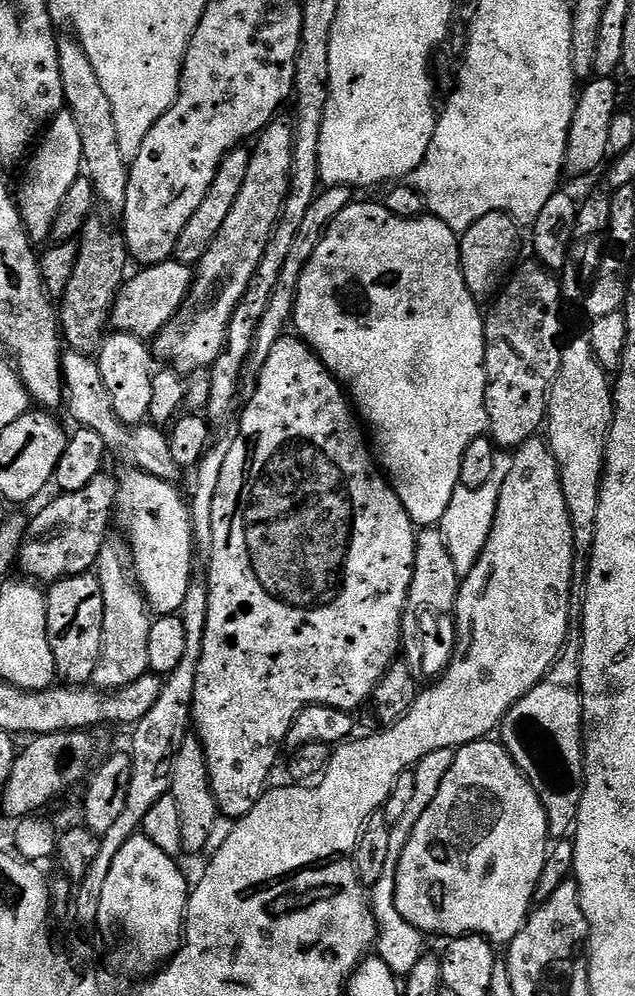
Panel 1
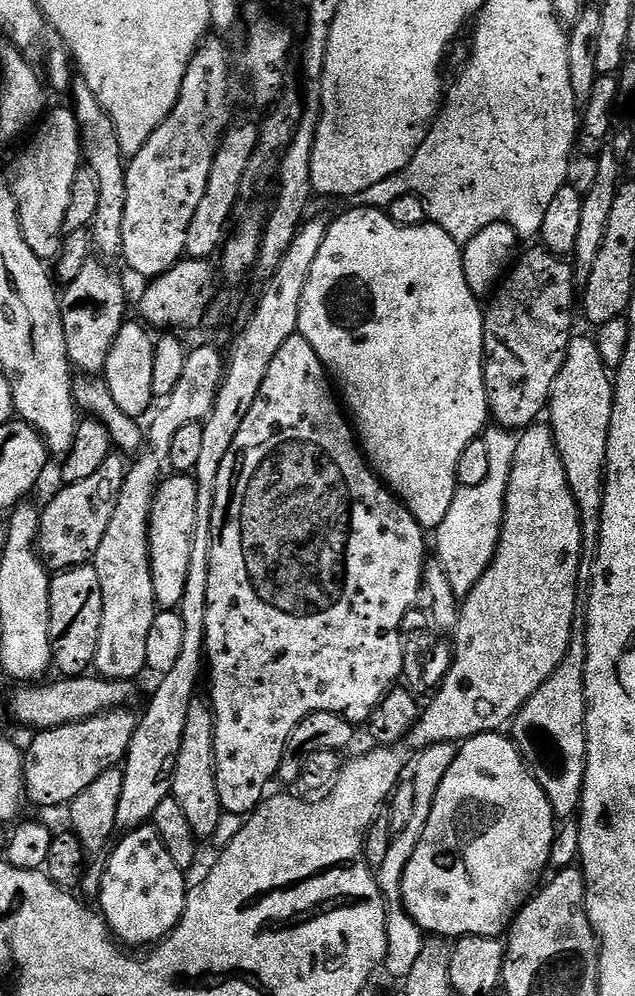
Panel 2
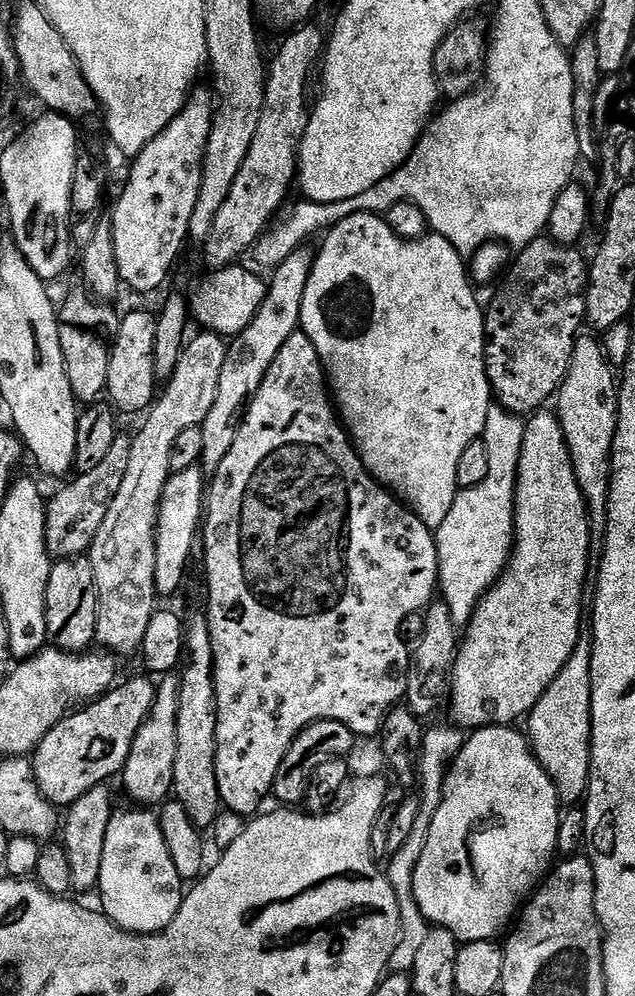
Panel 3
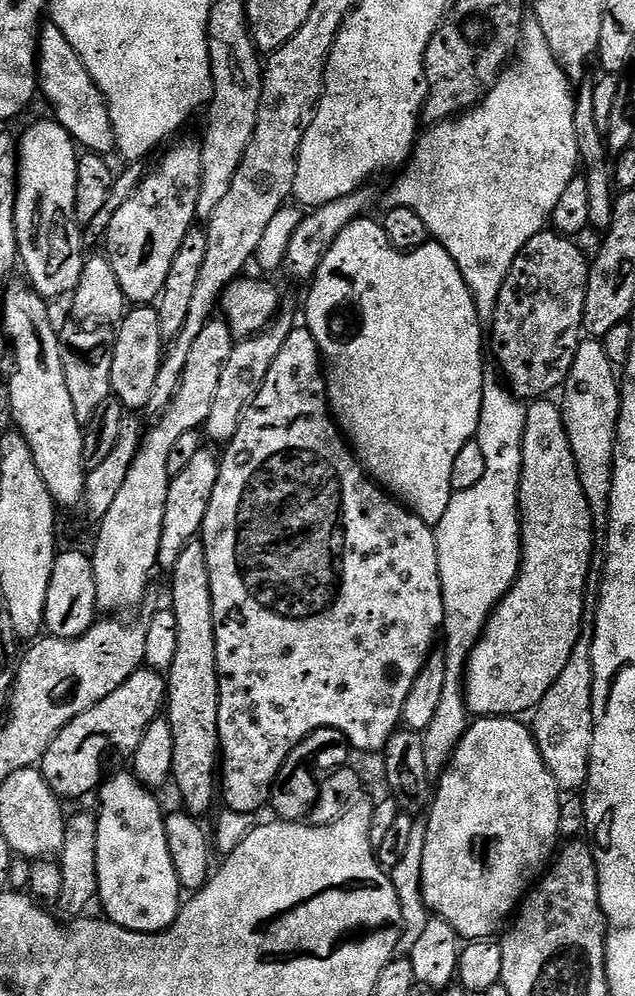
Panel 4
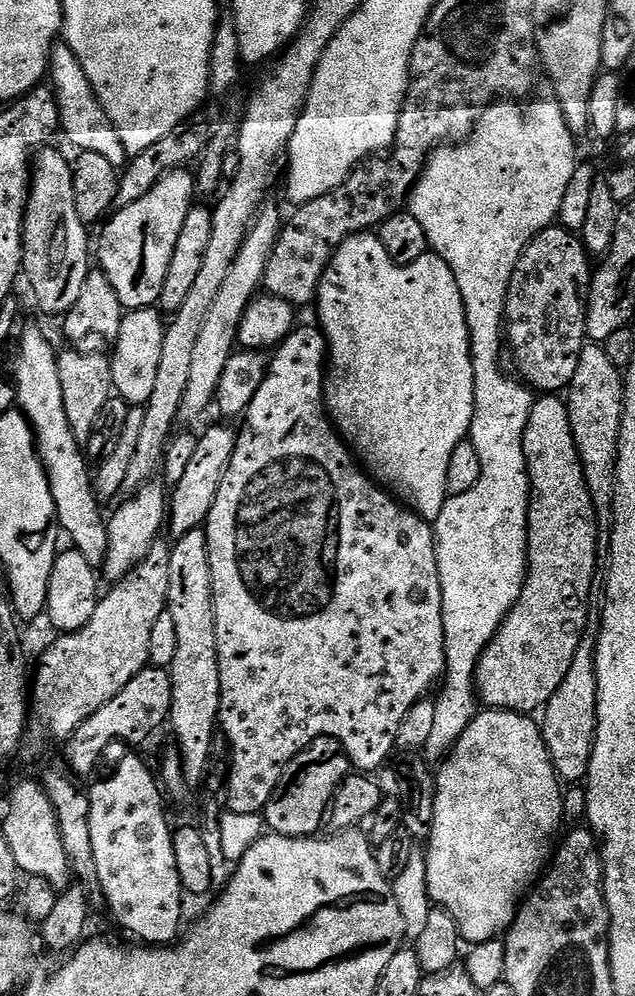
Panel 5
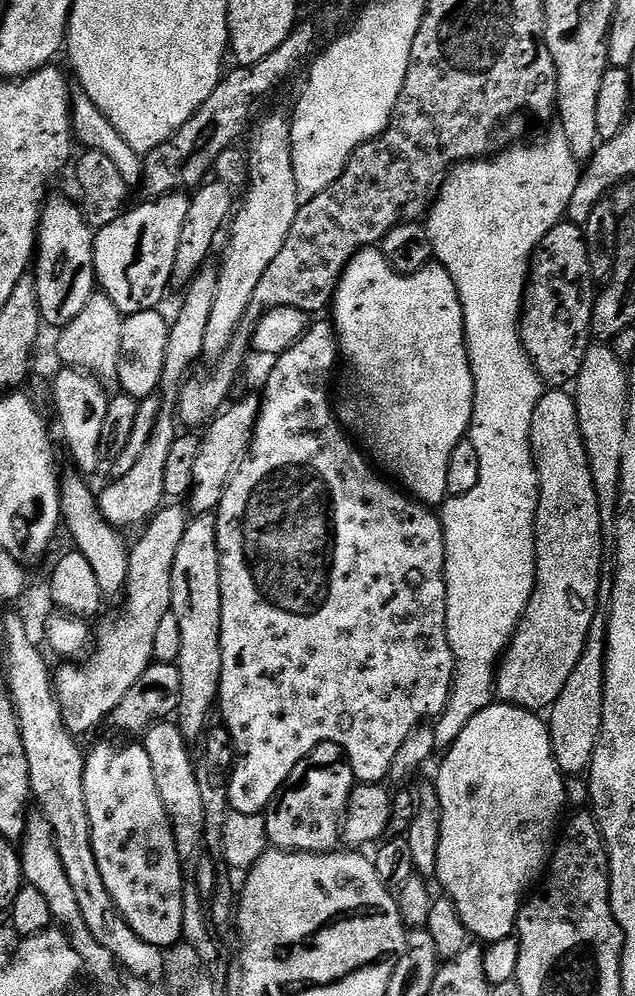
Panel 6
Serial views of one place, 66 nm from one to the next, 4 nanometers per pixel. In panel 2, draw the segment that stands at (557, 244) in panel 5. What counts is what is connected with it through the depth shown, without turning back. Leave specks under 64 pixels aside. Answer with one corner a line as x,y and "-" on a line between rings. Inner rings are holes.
543,246
535,247
536,248
530,249
525,256
523,253
523,255
515,261
514,267
509,271
506,279
499,285
498,291
491,301
493,304
490,306
487,305
484,313
484,385
488,391
488,410
491,419
495,421
499,427
509,430
523,430
528,428
532,424
537,423
537,421
545,415
546,409
552,398
554,378
558,378
558,374
562,370
562,362
566,362
566,350
574,335
574,329
572,329
572,315
574,315
575,312
577,315
578,312
578,288
573,265
569,263
565,257
556,256

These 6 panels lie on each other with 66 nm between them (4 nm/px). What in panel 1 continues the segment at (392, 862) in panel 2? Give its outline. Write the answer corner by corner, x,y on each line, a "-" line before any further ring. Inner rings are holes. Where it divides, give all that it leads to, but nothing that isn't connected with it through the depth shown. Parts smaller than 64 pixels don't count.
445,746
442,750
434,750
434,754
426,754
426,758
422,758
415,764
414,799
410,802
410,810
406,810
406,813
402,814
402,818
390,826
389,853
386,854
385,869
381,878
372,885
370,890
370,903
376,922
376,954
380,960
390,966
390,970
397,976
406,976
417,965
426,950
423,933
406,922
402,918
402,914
398,912
396,904
397,868
400,865
401,856
405,852
405,847
413,836
414,828
421,820
422,814
426,814
430,802
434,802
434,798
438,794
438,786
442,786
442,778
446,778
446,773
450,771
450,766
454,766
455,761
455,751
451,747

